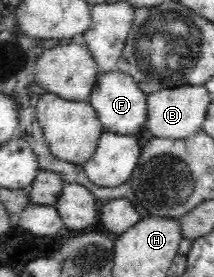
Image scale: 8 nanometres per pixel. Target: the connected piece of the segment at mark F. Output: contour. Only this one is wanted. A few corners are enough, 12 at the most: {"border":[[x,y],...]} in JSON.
{"border":[[100,72],[90,105],[105,131],[133,135],[147,119],[138,83]]}

